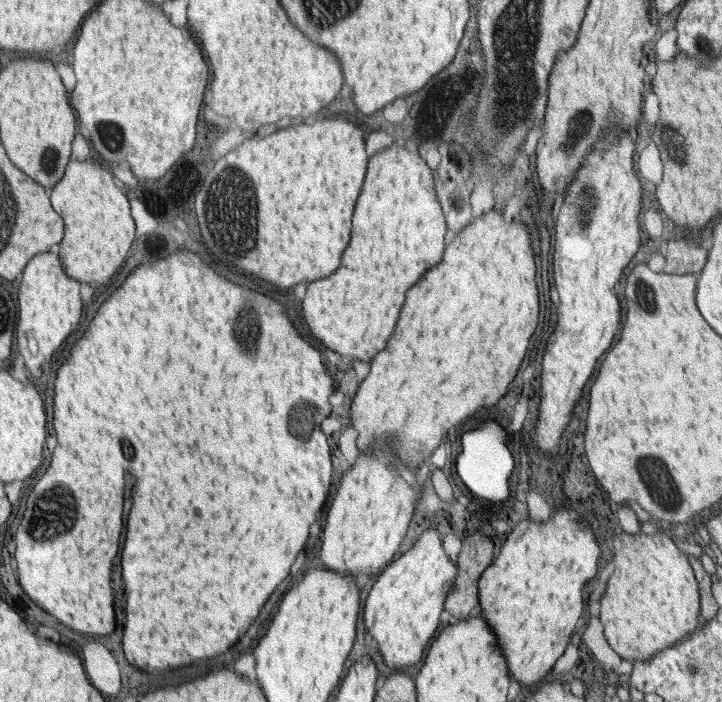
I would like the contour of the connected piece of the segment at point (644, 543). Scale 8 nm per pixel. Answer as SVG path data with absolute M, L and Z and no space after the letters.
M664 527L654 534L639 532L630 535L620 530L612 539L614 548L614 574L608 580L600 608L599 620L604 628L606 642L621 656L631 662L650 660L656 652L678 644L698 630L700 597L698 583L688 562L688 555L677 547L676 539Z

